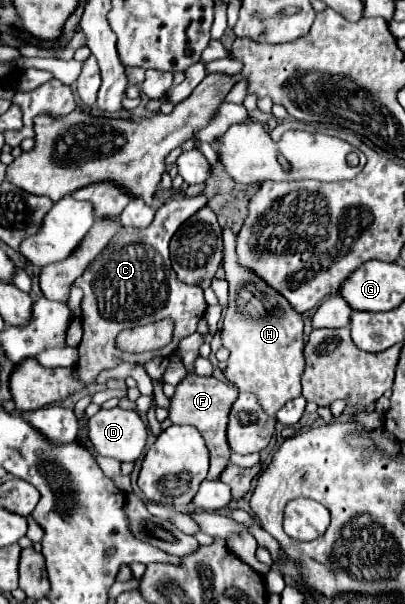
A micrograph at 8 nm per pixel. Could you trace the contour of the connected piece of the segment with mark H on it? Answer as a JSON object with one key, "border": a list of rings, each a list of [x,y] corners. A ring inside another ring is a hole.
{"border":[[[223,227],[223,243],[223,269],[229,283],[229,307],[221,329],[221,341],[231,351],[223,373],[239,391],[251,391],[257,395],[257,401],[265,413],[275,417],[275,413],[289,399],[301,395],[301,373],[305,367],[303,319],[279,291],[273,291],[273,287],[267,287],[261,277],[239,265],[235,251],[237,233],[231,231],[231,227]]]}

